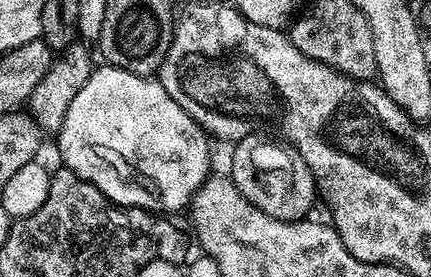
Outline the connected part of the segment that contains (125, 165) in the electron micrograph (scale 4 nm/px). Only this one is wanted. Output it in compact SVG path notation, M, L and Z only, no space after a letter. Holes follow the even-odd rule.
M109 64L99 65L88 76L88 84L76 92L56 141L65 169L92 183L115 206L144 210L154 216L185 211L211 173L211 139L164 92L161 82ZM134 177L154 194L130 194L130 178Z

